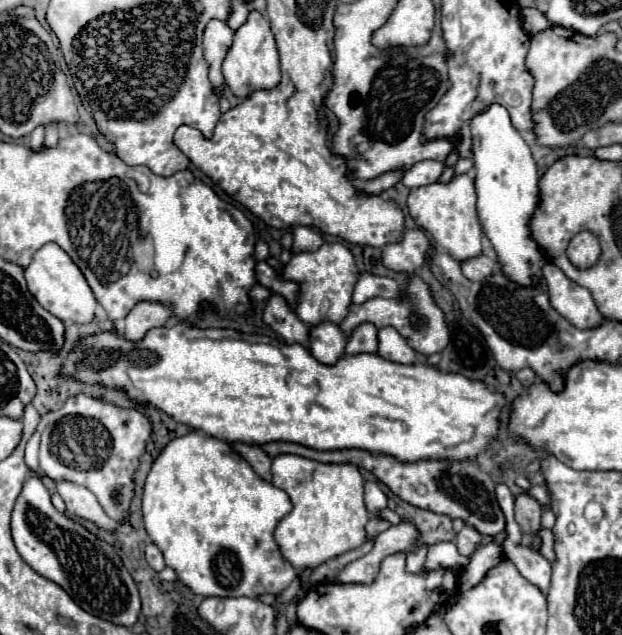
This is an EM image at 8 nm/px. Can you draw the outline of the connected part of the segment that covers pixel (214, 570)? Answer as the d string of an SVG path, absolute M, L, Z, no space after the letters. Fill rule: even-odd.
M192 431L184 437L172 439L154 461L142 497L144 525L168 567L178 575L178 581L192 593L202 597L252 597L264 593L278 595L294 577L296 569L282 557L276 541L274 527L282 517L292 511L292 501L286 491L260 479L248 461L232 451L226 441Z

